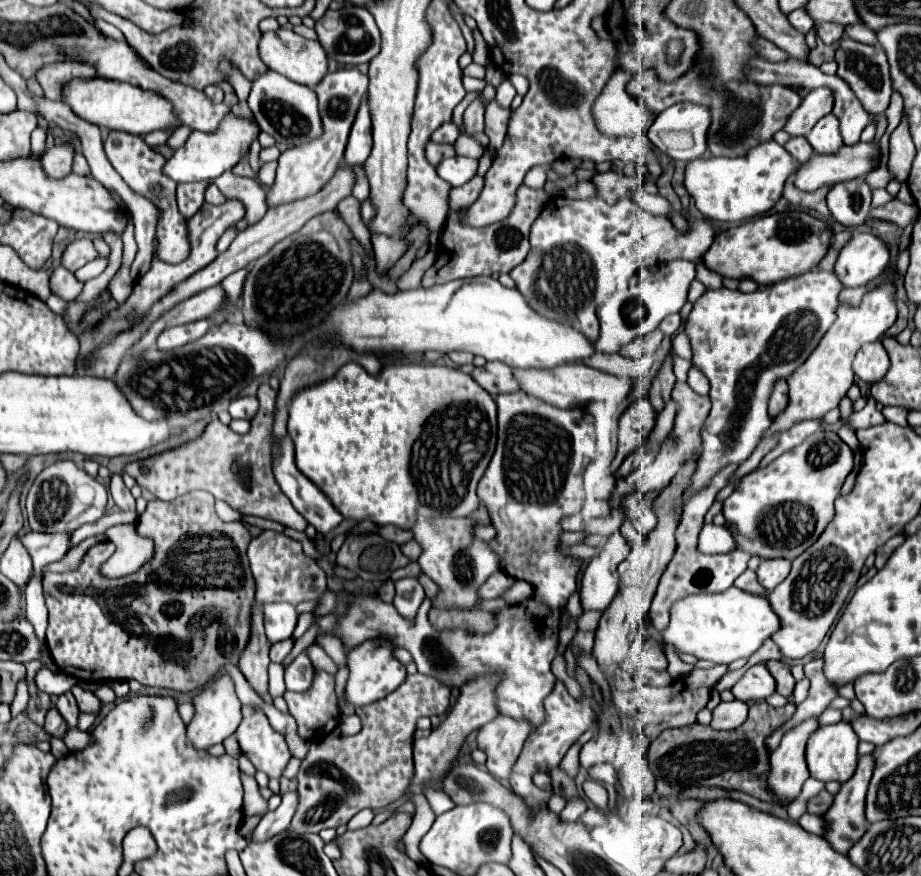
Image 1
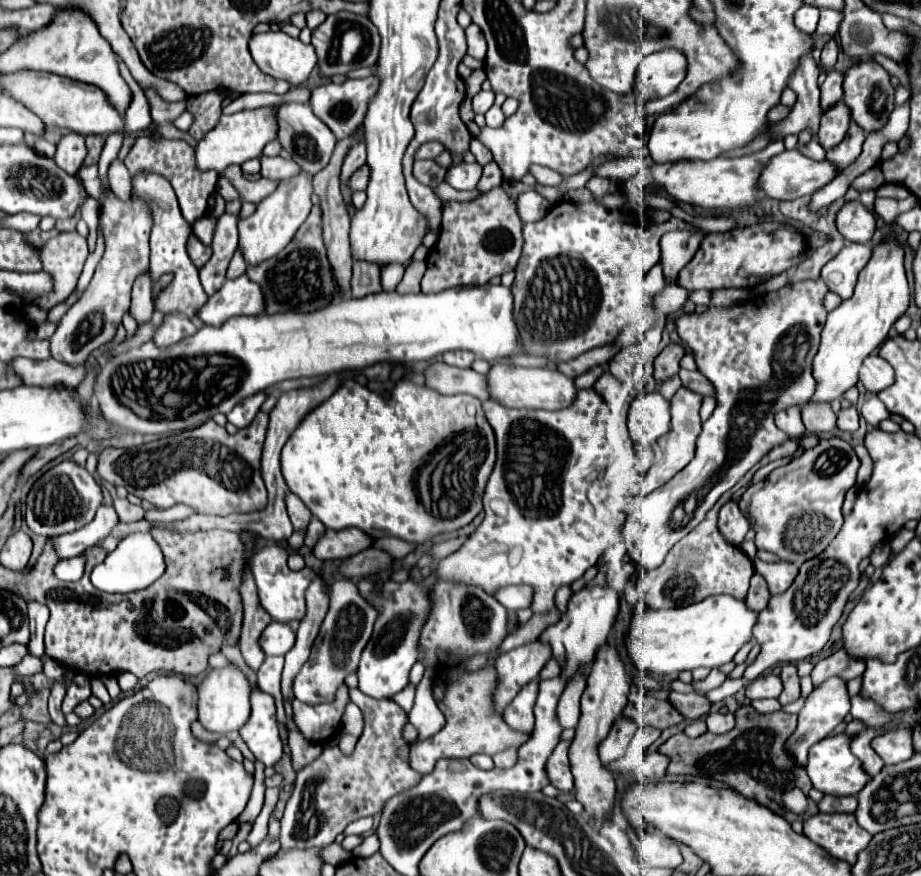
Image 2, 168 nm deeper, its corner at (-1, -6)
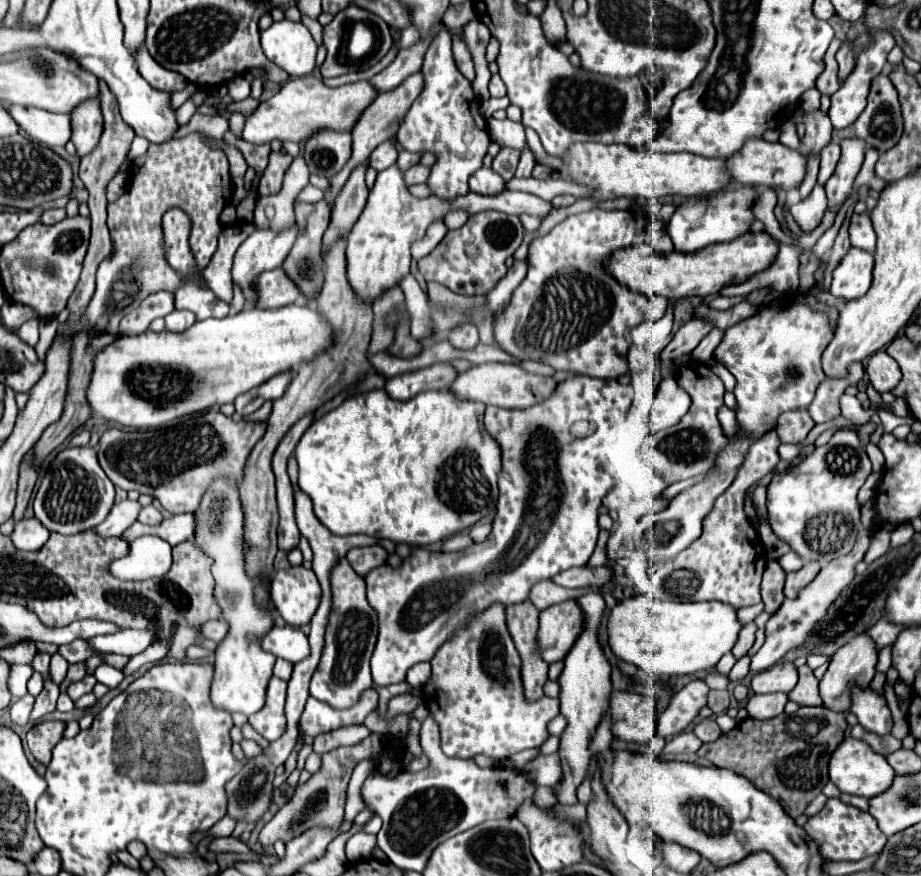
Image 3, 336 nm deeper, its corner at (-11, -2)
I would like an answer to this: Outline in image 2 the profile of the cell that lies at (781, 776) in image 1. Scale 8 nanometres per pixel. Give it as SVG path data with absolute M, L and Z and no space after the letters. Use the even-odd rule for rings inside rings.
M828 678L822 686L818 686L806 700L804 708L798 714L798 728L796 732L786 740L786 750L792 754L798 766L804 766L808 760L808 750L812 744L820 742L822 738L830 736L830 732L844 722L844 716L850 712L850 698L846 692L846 684L840 682L840 678Z

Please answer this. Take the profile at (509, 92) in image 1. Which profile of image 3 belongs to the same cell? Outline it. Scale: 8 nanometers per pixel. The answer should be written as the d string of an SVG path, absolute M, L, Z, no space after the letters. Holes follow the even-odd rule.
M490 118L488 128L490 128L490 134L492 134L492 138L498 146L502 146L502 148L510 146L510 148L516 148L516 150L524 150L526 136L524 136L524 126L522 124L516 124L508 118L506 120Z

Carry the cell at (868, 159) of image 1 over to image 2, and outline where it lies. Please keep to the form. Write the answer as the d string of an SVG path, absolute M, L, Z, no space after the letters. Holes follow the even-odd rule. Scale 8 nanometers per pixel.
M786 150L786 152L774 156L772 162L768 162L768 166L760 178L760 190L764 190L770 198L776 198L776 200L796 200L796 198L818 192L820 188L830 184L838 174L840 174L838 166L834 166L830 160L818 162L818 160L802 156L798 150L790 150L790 152Z

